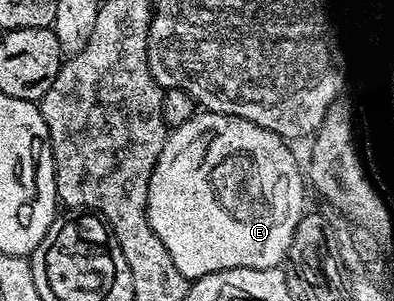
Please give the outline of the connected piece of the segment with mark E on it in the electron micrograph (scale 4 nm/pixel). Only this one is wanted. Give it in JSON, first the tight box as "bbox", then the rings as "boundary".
{"bbox":[145,110,307,280],"boundary":[[[198,110],[183,125],[172,128],[166,134],[165,144],[157,158],[157,164],[153,166],[153,171],[149,174],[149,185],[145,189],[145,212],[149,218],[151,229],[163,241],[167,253],[171,253],[171,261],[175,261],[175,269],[183,273],[187,280],[198,279],[207,273],[215,273],[223,269],[271,269],[280,268],[281,262],[285,263],[287,256],[294,246],[297,234],[297,215],[301,213],[301,204],[307,194],[306,179],[300,175],[297,157],[290,149],[288,142],[280,135],[269,135],[271,129],[263,129],[243,117],[234,115],[224,115],[218,111]]]}

